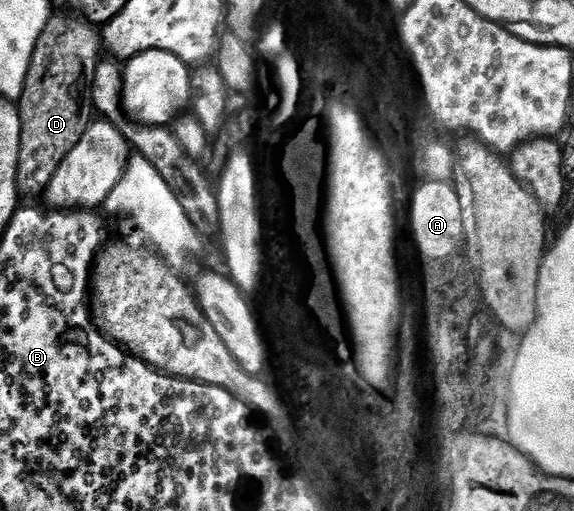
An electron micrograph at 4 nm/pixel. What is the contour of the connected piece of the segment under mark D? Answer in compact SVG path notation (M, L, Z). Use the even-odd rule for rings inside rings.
M50 16L43 35L39 35L39 43L35 43L35 51L31 55L31 67L27 67L27 83L23 83L23 95L19 102L21 111L21 138L19 139L19 167L17 168L18 198L37 197L48 190L51 179L55 179L55 171L59 171L59 163L71 155L75 143L83 139L83 135L91 124L91 78L99 64L99 33L92 24L81 19L68 21L65 17Z

